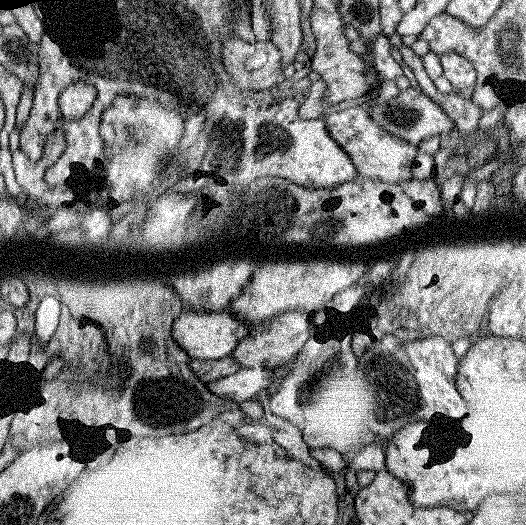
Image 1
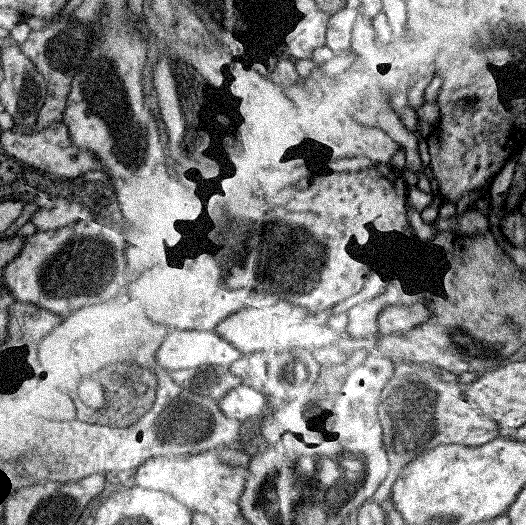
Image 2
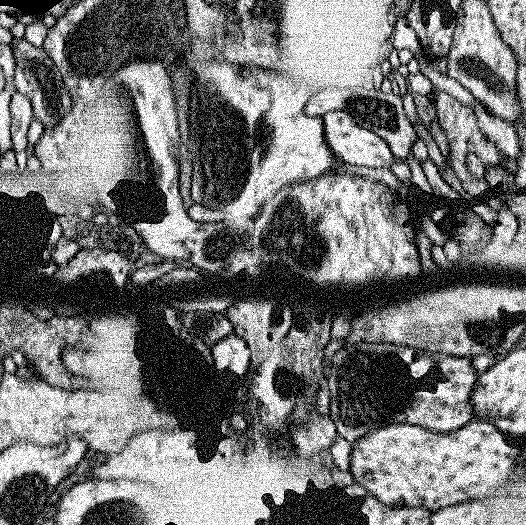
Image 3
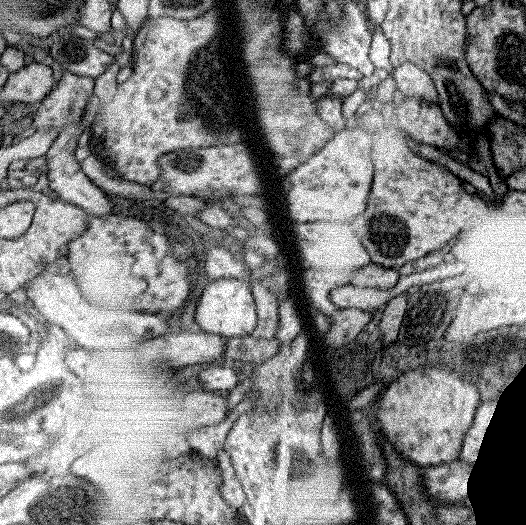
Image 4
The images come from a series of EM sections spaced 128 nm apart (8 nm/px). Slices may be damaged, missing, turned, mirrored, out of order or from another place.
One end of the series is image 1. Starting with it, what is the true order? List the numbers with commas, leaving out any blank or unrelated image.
1, 3, 2, 4

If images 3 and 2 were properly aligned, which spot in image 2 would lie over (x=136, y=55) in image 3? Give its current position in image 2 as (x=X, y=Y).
(x=126, y=59)

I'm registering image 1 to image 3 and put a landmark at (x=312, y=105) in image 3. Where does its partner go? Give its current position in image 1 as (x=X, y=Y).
(x=309, y=107)

